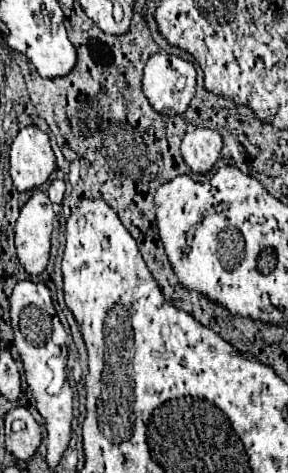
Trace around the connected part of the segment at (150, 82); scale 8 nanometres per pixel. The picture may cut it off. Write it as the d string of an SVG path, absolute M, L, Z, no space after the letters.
M165 51L153 55L143 73L143 91L157 113L165 115L183 115L189 107L189 101L195 95L195 67L193 63L179 59L175 55L167 55Z

